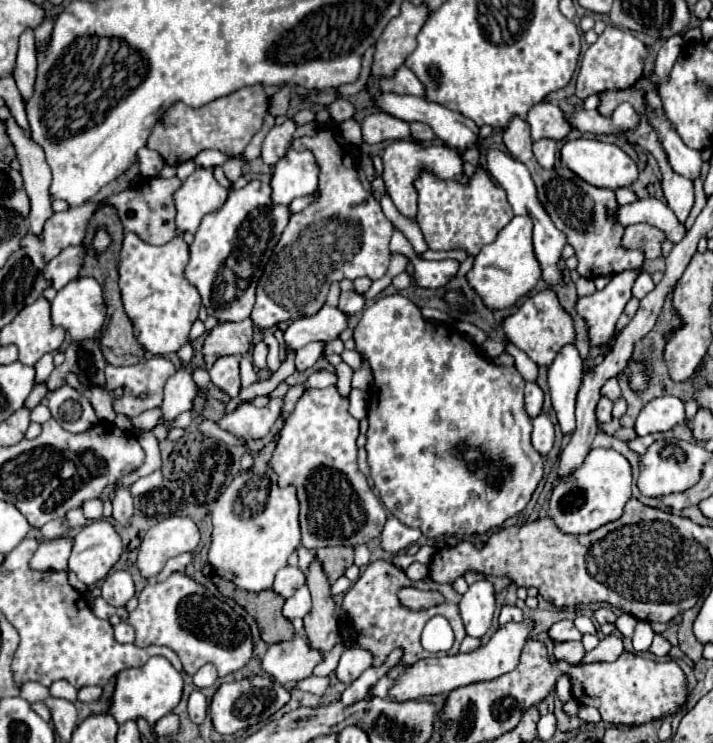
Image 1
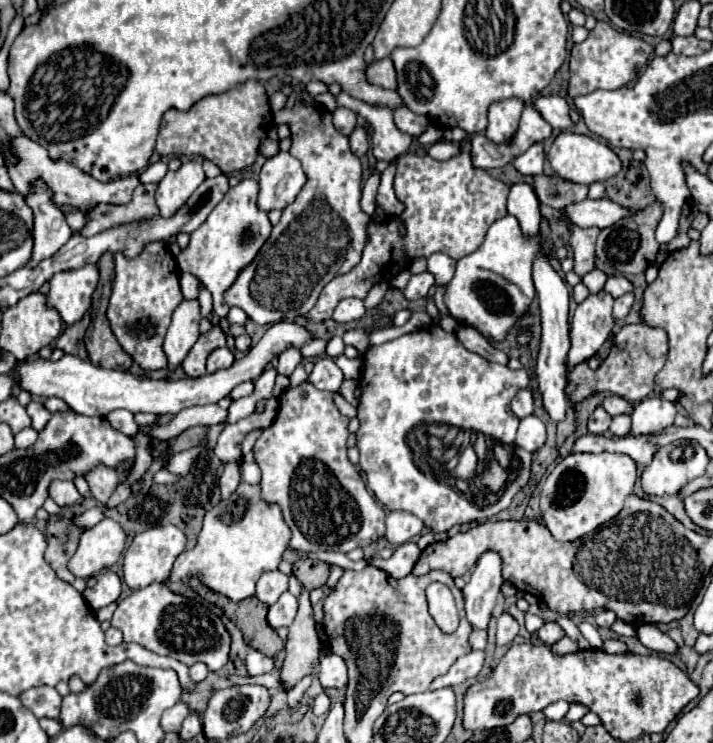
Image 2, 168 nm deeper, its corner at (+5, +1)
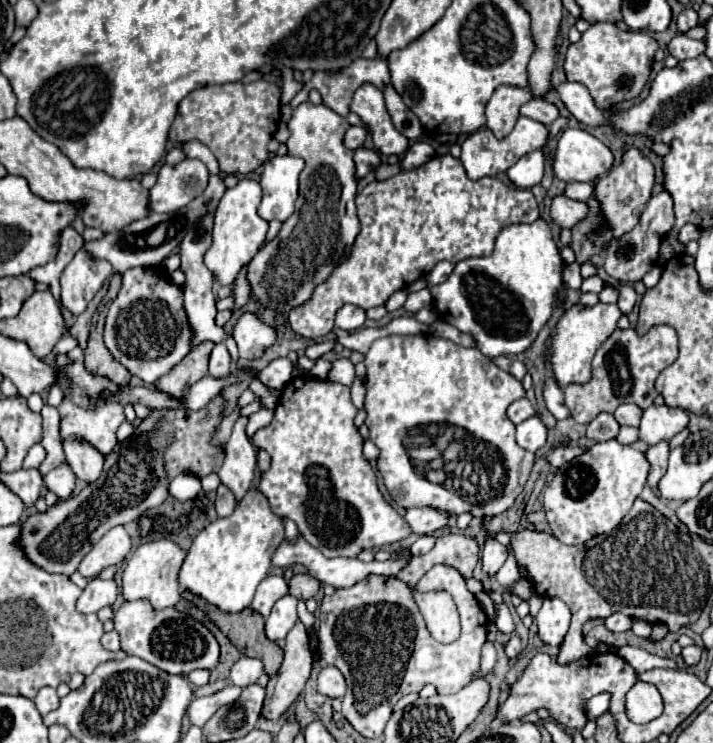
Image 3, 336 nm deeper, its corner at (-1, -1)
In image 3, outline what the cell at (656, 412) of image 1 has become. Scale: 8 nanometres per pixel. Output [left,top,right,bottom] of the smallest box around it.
[640,404,688,446]

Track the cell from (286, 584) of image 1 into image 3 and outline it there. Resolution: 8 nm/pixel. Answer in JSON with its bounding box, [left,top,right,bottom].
[252,574,288,618]

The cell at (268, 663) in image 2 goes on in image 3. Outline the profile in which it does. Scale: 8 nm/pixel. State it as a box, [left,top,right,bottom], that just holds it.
[230,656,264,686]

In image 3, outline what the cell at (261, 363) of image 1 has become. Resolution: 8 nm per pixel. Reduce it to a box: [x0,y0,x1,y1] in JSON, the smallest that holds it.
[232,312,276,360]

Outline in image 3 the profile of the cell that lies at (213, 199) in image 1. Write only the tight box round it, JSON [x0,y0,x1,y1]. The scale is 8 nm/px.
[150,158,208,212]

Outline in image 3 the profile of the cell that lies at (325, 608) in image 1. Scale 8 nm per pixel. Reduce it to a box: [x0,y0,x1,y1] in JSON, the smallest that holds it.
[262,622,314,720]

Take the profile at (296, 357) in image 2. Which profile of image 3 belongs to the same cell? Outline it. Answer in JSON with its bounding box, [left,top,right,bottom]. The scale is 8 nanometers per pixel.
[258,358,294,390]

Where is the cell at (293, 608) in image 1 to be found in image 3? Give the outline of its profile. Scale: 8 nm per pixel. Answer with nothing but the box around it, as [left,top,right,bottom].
[266,594,296,640]

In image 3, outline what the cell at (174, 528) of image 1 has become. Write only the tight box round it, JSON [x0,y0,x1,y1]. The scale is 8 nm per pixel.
[122,538,186,610]

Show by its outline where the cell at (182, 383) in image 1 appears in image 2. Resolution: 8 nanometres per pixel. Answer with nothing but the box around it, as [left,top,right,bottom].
[164,300,200,370]

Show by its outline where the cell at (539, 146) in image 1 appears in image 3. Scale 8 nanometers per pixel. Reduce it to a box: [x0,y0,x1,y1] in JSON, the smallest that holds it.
[508,150,544,188]

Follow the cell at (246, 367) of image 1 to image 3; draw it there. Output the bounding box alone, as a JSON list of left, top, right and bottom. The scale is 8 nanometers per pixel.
[248,378,276,406]

